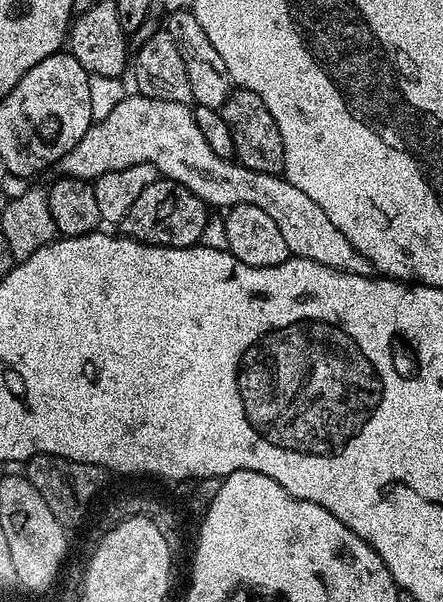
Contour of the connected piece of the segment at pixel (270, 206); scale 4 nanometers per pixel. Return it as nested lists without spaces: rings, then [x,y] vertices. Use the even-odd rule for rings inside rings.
[[[139,92],[129,93],[121,102],[114,104],[114,110],[108,116],[93,121],[88,127],[86,136],[82,136],[82,140],[78,140],[78,144],[74,144],[74,148],[70,148],[66,156],[62,156],[62,160],[58,163],[58,170],[66,178],[94,180],[106,172],[118,172],[134,164],[150,164],[156,169],[157,175],[182,184],[191,194],[201,198],[204,205],[209,208],[215,208],[215,206],[231,208],[238,204],[254,204],[262,208],[262,212],[268,213],[274,220],[274,224],[278,224],[278,232],[282,232],[282,240],[286,240],[286,248],[291,257],[314,260],[314,264],[326,264],[330,268],[345,270],[351,274],[371,275],[373,273],[370,260],[366,260],[366,256],[359,254],[354,244],[350,244],[350,240],[346,240],[346,236],[342,236],[342,232],[334,228],[334,223],[326,217],[326,212],[322,212],[322,208],[318,208],[318,204],[314,204],[314,200],[310,200],[306,192],[294,188],[294,184],[290,184],[288,179],[280,174],[251,170],[231,157],[217,156],[210,148],[210,144],[206,144],[206,139],[196,123],[195,113],[182,103],[152,99]]]

